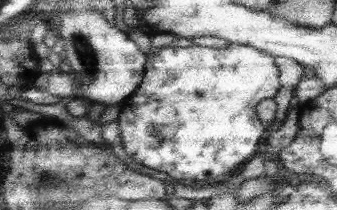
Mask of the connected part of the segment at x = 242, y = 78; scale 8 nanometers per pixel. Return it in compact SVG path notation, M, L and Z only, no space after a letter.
M232 43L224 49L202 45L166 47L150 59L144 83L136 95L122 105L118 119L122 145L130 159L134 157L136 163L156 169L158 173L166 173L174 181L212 181L250 161L252 155L258 155L258 143L264 135L268 135L268 125L260 121L258 107L266 99L276 99L280 89L282 83L276 57L252 45Z

